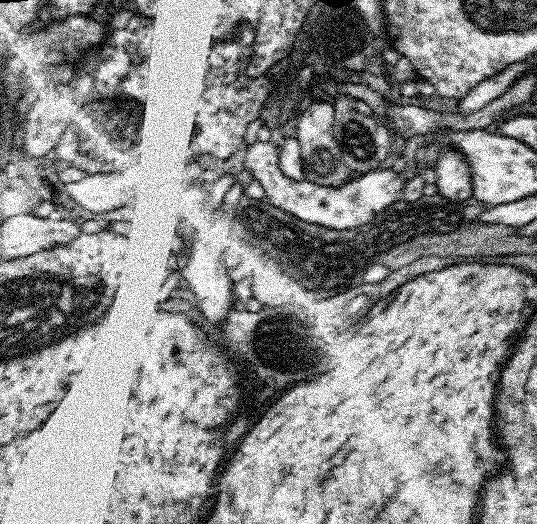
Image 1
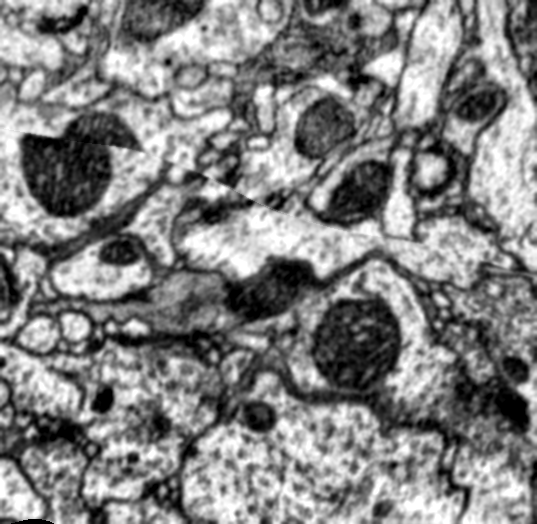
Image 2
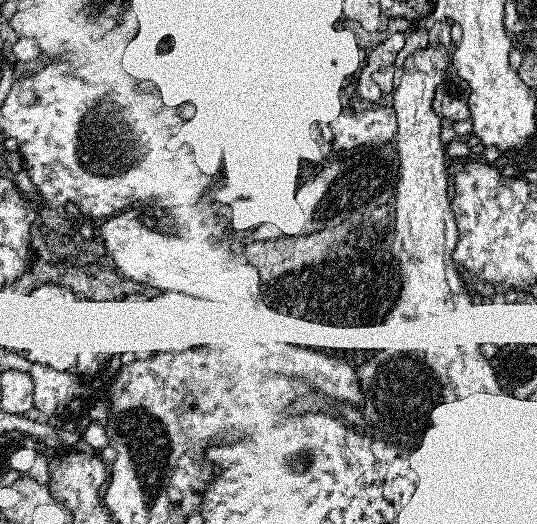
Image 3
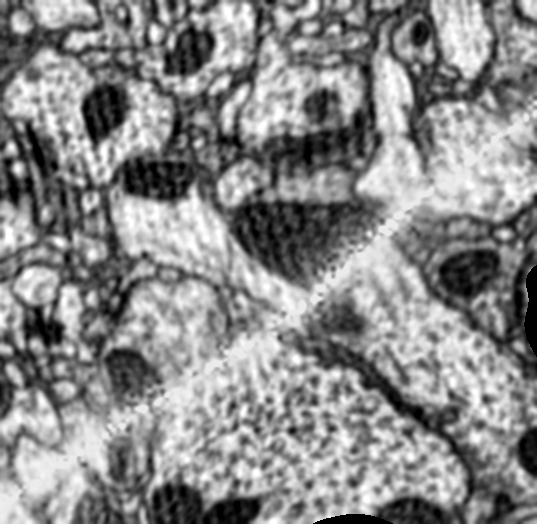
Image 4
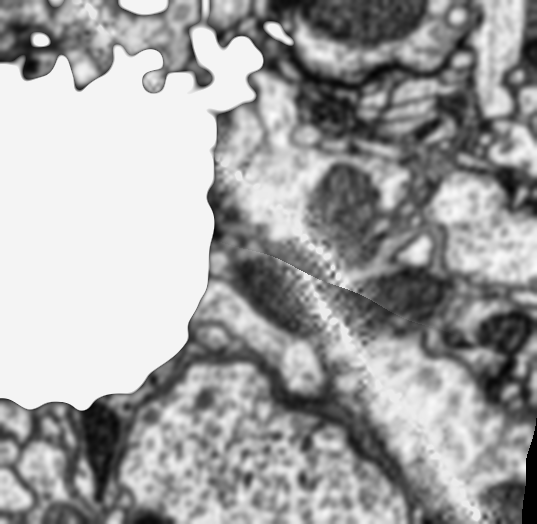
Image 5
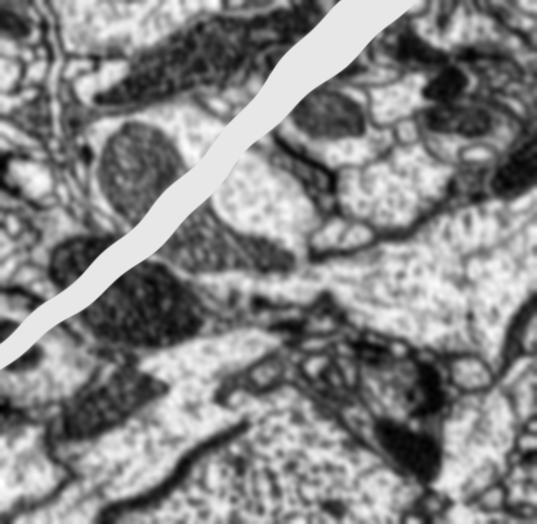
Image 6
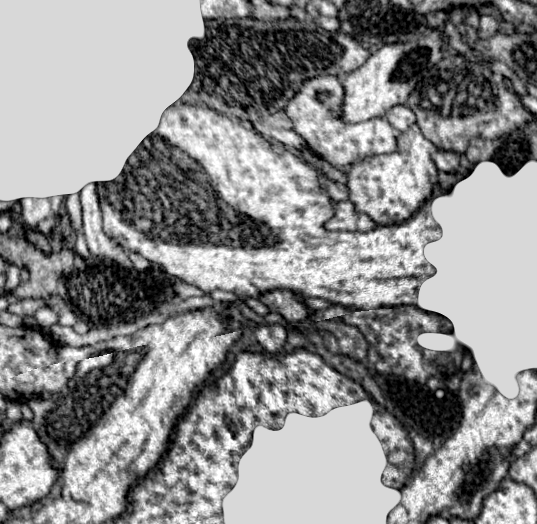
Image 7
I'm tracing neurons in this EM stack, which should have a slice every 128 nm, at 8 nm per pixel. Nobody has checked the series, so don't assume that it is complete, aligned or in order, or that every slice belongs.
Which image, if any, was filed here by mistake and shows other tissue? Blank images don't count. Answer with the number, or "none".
1

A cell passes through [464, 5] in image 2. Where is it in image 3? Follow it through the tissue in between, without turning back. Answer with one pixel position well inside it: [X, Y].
[441, 35]

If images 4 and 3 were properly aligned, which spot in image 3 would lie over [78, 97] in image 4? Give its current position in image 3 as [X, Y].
[83, 122]

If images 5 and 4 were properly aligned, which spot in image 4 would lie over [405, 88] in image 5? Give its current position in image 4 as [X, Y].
[381, 3]

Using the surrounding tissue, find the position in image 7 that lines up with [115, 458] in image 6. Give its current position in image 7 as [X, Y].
[120, 429]

